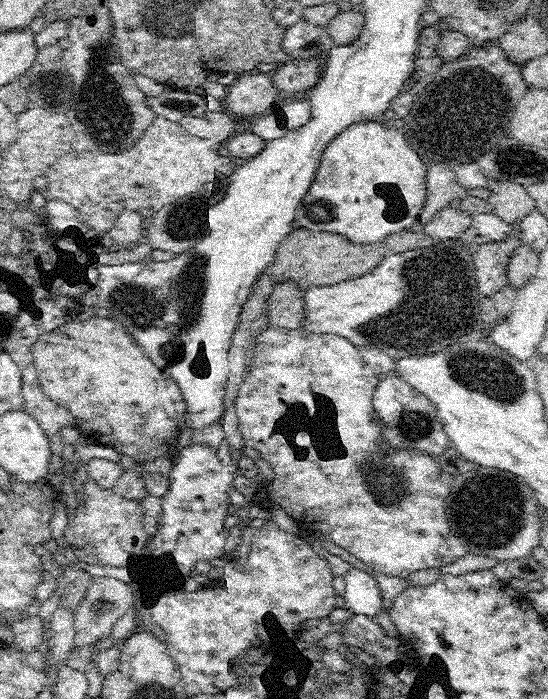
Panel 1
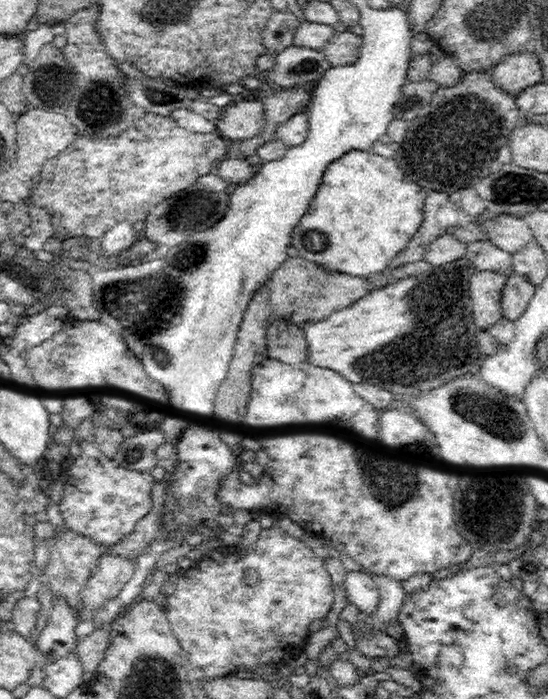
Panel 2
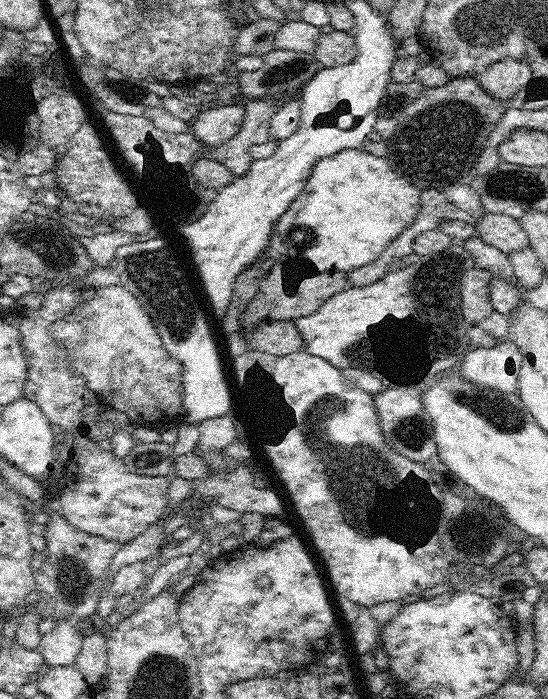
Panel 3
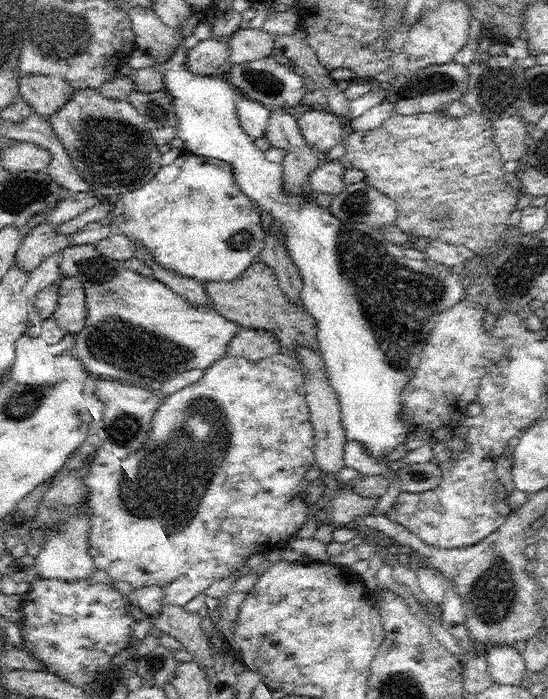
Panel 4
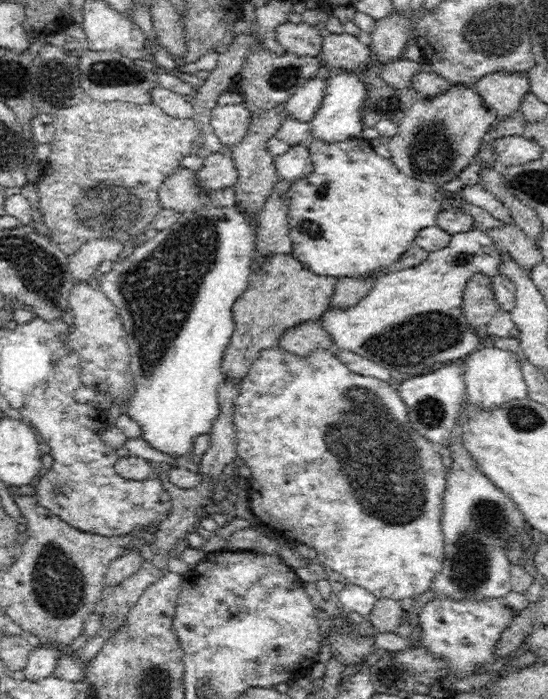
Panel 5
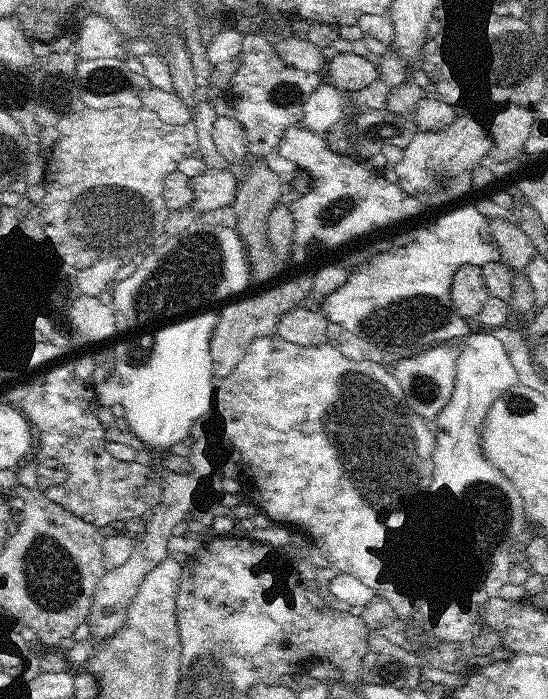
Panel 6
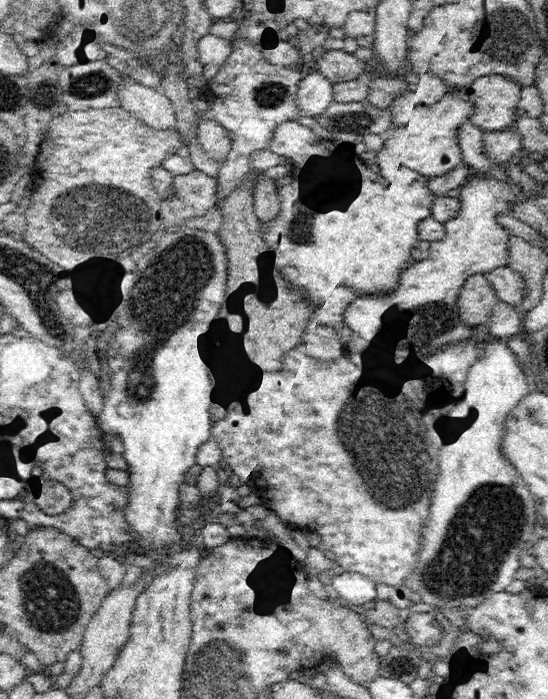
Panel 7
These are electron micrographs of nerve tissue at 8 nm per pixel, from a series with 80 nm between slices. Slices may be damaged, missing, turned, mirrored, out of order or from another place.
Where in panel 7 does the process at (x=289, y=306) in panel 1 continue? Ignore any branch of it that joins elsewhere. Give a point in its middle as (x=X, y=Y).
(x=323, y=343)

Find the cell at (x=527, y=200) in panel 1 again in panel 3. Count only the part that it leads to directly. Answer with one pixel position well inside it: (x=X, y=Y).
(x=503, y=232)

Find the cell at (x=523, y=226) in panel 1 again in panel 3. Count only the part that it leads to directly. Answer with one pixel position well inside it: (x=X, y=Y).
(x=527, y=265)

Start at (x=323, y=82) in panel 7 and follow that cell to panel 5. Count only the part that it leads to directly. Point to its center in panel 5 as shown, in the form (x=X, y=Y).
(x=304, y=105)

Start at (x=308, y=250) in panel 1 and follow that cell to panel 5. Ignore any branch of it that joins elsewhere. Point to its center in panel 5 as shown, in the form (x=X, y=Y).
(x=283, y=293)

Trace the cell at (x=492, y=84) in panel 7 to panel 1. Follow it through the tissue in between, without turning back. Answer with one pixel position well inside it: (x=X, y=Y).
(x=528, y=38)

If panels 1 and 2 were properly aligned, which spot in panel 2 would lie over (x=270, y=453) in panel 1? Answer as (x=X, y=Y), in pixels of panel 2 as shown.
(x=276, y=445)

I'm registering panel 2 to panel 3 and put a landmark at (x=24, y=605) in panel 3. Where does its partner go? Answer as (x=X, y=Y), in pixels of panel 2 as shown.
(x=18, y=601)

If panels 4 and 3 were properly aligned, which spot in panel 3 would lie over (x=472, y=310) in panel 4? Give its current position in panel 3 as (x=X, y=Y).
(x=102, y=290)

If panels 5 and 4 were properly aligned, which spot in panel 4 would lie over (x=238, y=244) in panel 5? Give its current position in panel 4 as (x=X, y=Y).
(x=315, y=254)

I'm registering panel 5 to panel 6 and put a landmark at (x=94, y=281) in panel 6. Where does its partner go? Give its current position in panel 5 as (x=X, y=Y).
(x=88, y=268)

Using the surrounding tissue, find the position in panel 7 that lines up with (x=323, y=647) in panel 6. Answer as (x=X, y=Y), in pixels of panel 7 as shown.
(x=331, y=643)

